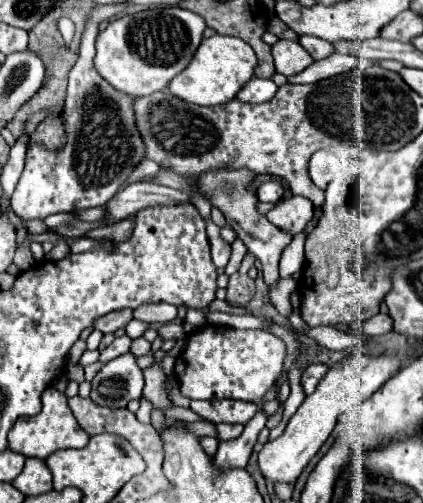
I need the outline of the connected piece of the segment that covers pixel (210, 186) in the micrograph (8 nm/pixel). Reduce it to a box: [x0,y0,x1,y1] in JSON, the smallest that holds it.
[192,168,292,286]

